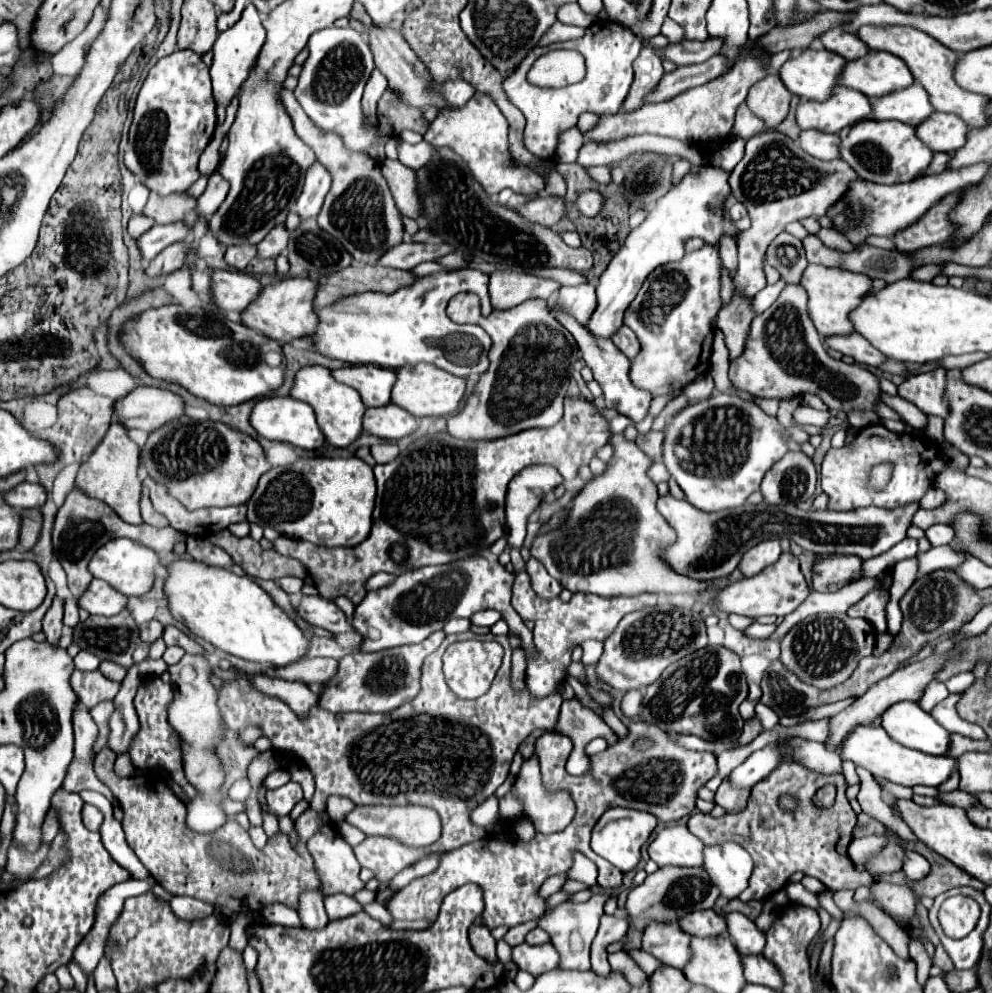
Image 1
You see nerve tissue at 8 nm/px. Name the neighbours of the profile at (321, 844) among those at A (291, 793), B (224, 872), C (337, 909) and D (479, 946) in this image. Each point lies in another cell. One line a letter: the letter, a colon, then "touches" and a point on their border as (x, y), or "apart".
A: apart
B: touches (310, 853)
C: touches (340, 893)
D: apart

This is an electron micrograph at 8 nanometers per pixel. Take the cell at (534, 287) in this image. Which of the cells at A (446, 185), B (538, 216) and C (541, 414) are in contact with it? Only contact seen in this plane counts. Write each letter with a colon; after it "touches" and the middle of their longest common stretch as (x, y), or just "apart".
A: touches (522, 270)
B: apart
C: touches (522, 302)

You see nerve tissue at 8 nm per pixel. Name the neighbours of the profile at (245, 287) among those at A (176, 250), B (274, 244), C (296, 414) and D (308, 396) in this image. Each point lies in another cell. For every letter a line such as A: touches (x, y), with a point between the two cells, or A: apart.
A: apart
B: apart
C: apart
D: apart

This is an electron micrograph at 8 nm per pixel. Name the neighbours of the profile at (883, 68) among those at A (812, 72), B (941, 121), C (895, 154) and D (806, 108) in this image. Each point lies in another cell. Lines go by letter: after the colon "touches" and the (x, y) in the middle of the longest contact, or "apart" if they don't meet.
A: touches (841, 73)
B: apart
C: apart
D: touches (855, 90)

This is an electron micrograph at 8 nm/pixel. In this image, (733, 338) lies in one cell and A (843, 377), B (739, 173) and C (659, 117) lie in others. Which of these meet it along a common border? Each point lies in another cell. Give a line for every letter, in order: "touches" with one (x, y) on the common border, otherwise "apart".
A: touches (746, 339)
B: touches (742, 295)
C: apart

